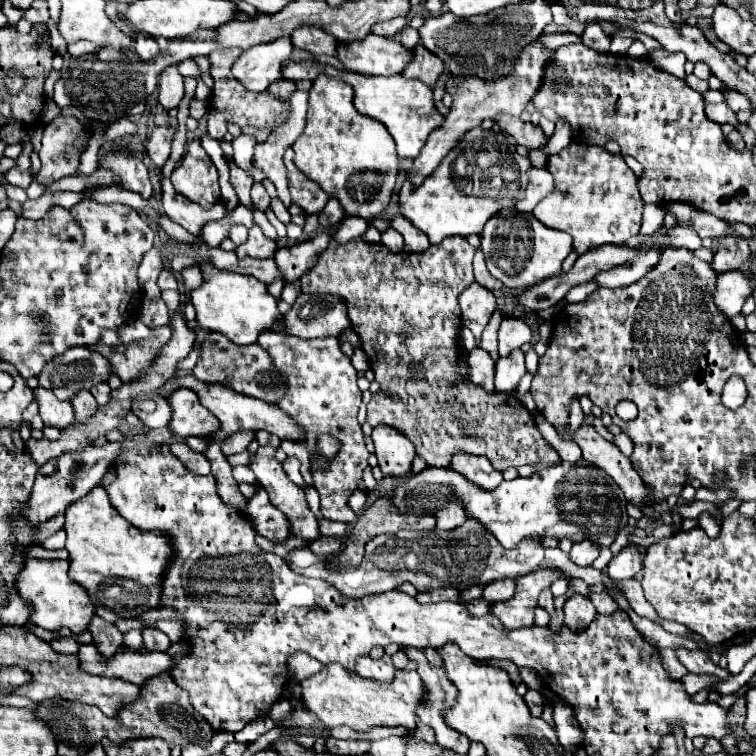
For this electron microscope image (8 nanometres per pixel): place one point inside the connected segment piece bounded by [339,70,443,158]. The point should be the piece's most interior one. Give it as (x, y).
(406, 107)

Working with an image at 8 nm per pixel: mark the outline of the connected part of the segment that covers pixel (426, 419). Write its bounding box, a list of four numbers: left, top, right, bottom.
[301,236,557,472]

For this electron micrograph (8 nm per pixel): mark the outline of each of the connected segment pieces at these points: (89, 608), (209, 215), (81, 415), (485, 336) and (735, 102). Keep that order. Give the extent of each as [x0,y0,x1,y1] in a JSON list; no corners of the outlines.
[[15,558,93,634],[161,176,225,234],[73,390,99,422],[481,308,505,360],[725,92,751,112]]

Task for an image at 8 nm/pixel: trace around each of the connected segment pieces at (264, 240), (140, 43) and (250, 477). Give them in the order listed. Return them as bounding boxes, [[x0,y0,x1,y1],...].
[[235,224,277,260],[135,38,159,60],[233,466,257,484]]

